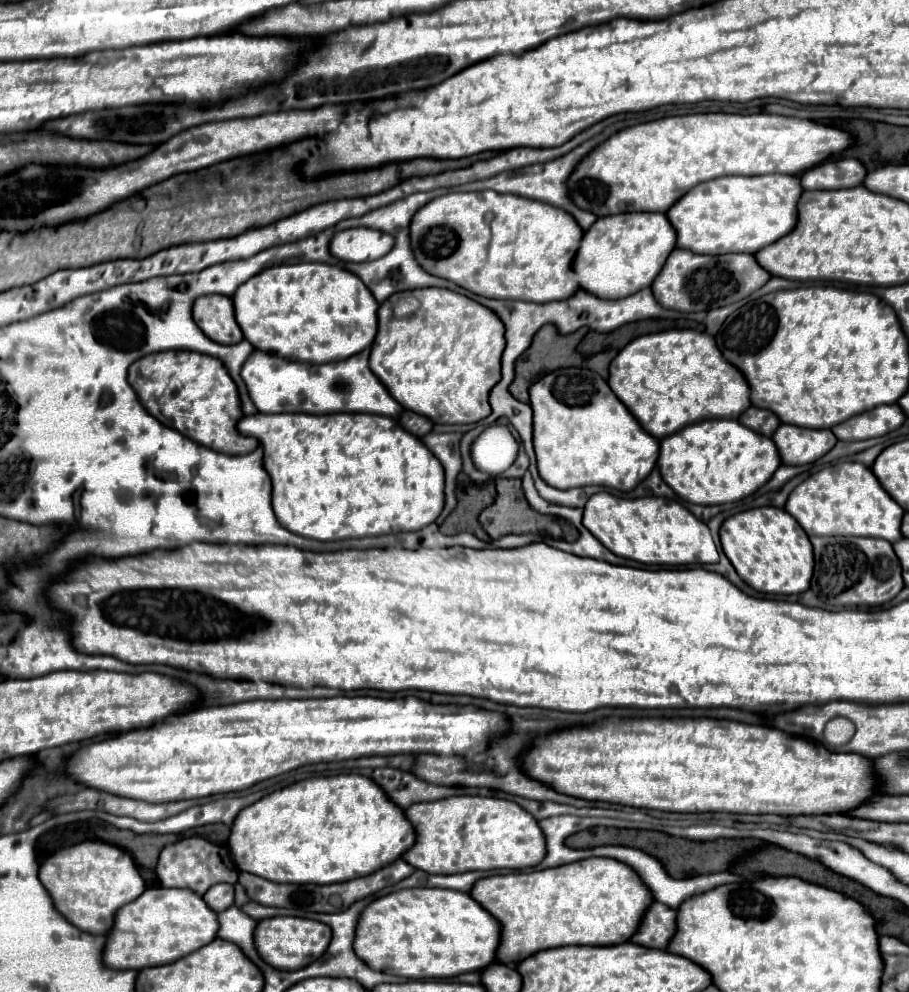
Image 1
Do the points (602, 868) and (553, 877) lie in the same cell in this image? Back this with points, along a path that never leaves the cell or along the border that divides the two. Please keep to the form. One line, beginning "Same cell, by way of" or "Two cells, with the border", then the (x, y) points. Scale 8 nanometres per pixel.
Same cell, by way of (578, 879)

